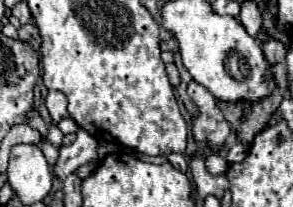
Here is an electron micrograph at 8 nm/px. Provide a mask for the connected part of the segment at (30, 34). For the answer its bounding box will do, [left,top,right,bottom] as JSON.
[17,22,41,50]

